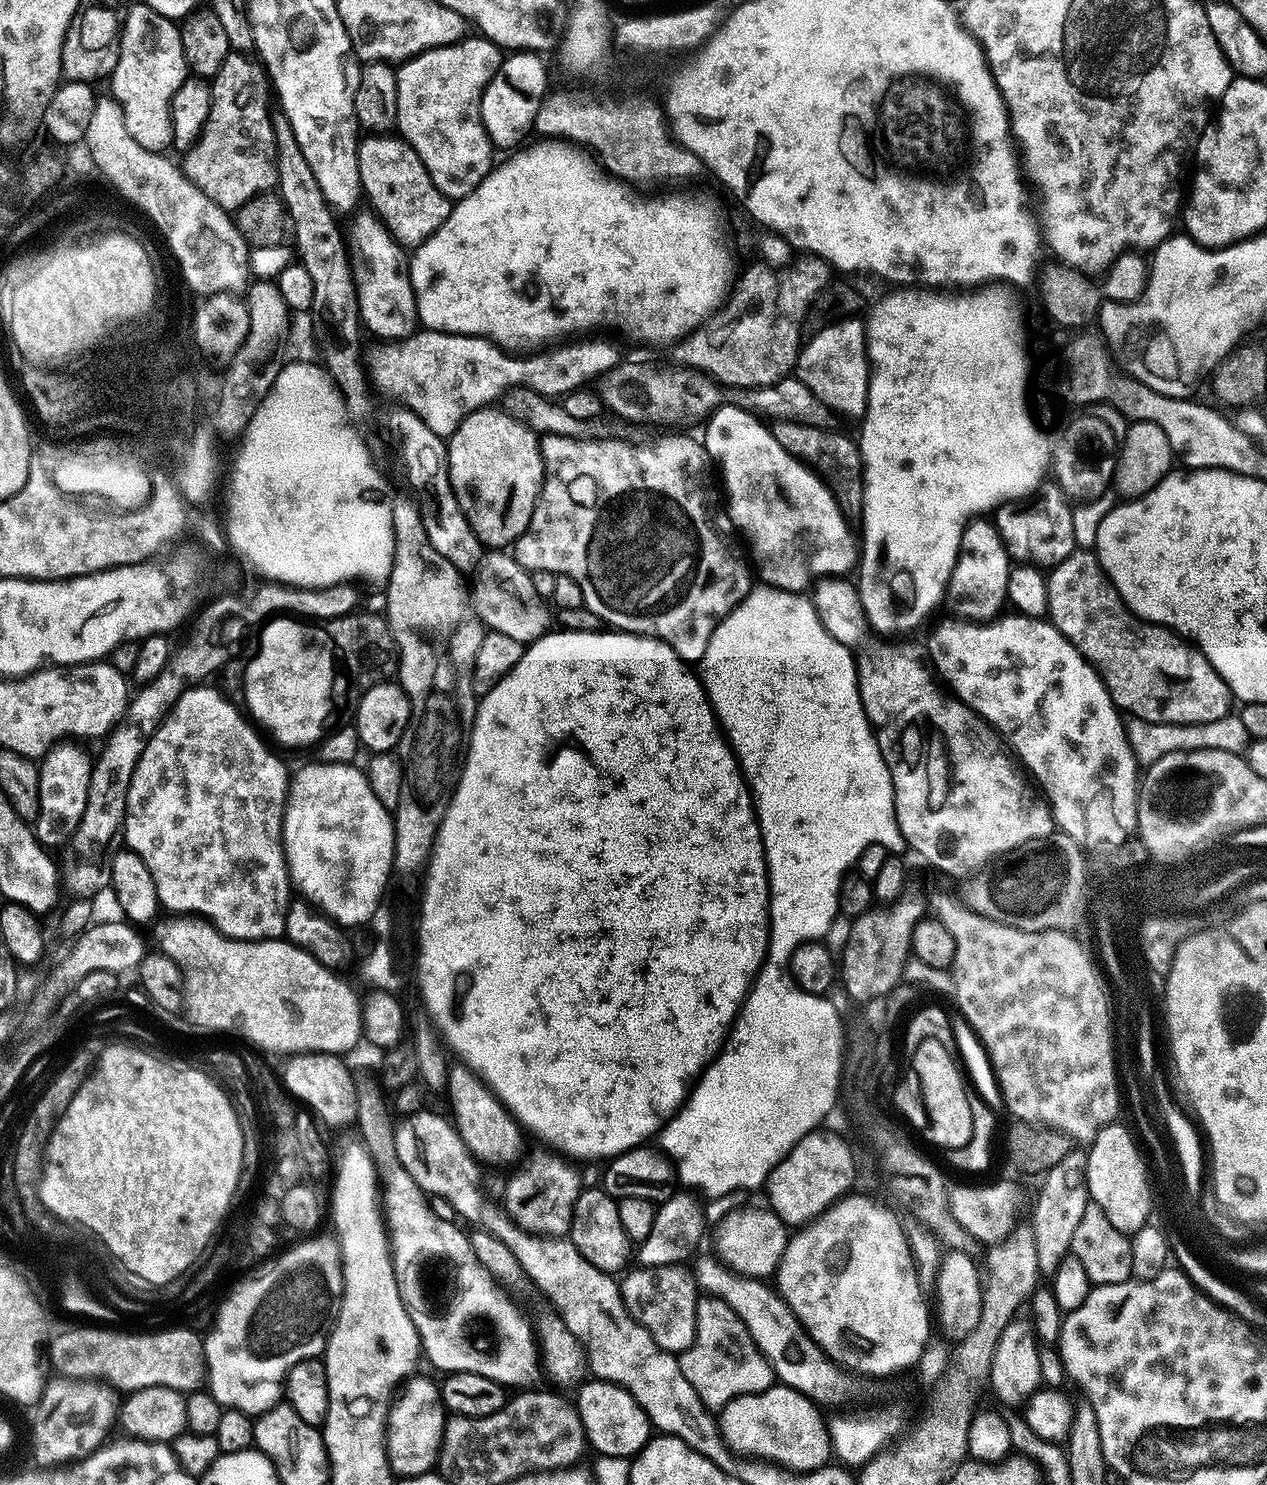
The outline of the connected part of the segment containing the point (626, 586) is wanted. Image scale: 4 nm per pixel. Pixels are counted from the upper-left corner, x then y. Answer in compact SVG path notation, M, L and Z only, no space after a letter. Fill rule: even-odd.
M555 434L539 437L540 453L544 458L544 485L534 506L530 526L526 526L526 530L515 542L515 558L530 573L552 572L551 574L556 576L574 578L574 582L582 586L585 608L598 614L598 618L605 625L622 632L635 632L637 636L652 636L673 648L681 660L699 662L702 654L706 654L706 642L710 642L710 634L714 634L722 618L730 615L754 587L754 572L750 567L749 557L732 527L732 519L727 514L726 504L714 475L714 461L699 439L691 440L688 436L672 436L653 448L648 444L627 444L624 440L592 439Z

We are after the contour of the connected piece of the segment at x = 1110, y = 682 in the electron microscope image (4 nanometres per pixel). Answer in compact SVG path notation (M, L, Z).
M1095 551L1071 552L1047 573L1048 611L1047 619L1070 641L1088 663L1100 675L1110 698L1121 713L1152 723L1196 724L1226 718L1233 711L1234 697L1226 682L1210 666L1210 662L1184 637L1176 635L1162 624L1152 624L1135 616L1124 605L1118 590L1108 581L1104 567L1100 565Z

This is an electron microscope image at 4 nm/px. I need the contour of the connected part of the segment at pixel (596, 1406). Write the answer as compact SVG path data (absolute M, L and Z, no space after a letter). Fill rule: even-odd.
M592 1378L589 1381L589 1384L579 1385L580 1397L575 1397L574 1400L577 1410L580 1411L587 1443L591 1447L593 1444L599 1455L635 1457L654 1435L647 1414L642 1406L638 1406L638 1402L634 1402L634 1398L625 1388L620 1388L608 1380Z

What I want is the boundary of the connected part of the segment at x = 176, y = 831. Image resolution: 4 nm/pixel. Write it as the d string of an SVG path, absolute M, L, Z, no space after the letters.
M189 686L184 693L177 698L176 703L171 705L170 711L165 716L162 723L157 726L156 731L144 741L144 749L138 758L138 766L134 766L134 774L130 778L130 790L126 794L126 814L124 815L124 826L122 829L122 840L125 840L127 851L138 854L138 858L142 858L142 862L146 862L146 866L150 870L150 878L154 878L154 886L158 890L158 898L160 899L161 909L167 910L172 914L187 914L193 918L203 918L209 924L213 924L215 928L224 936L228 936L232 940L274 940L284 936L284 927L286 926L286 914L290 903L290 895L288 896L288 888L290 892L290 881L288 879L288 863L284 857L284 809L288 807L288 785L290 783L290 768L283 764L270 749L264 745L264 740L244 721L245 713L241 711L237 705L230 703L227 696L219 687L204 688L208 686Z

